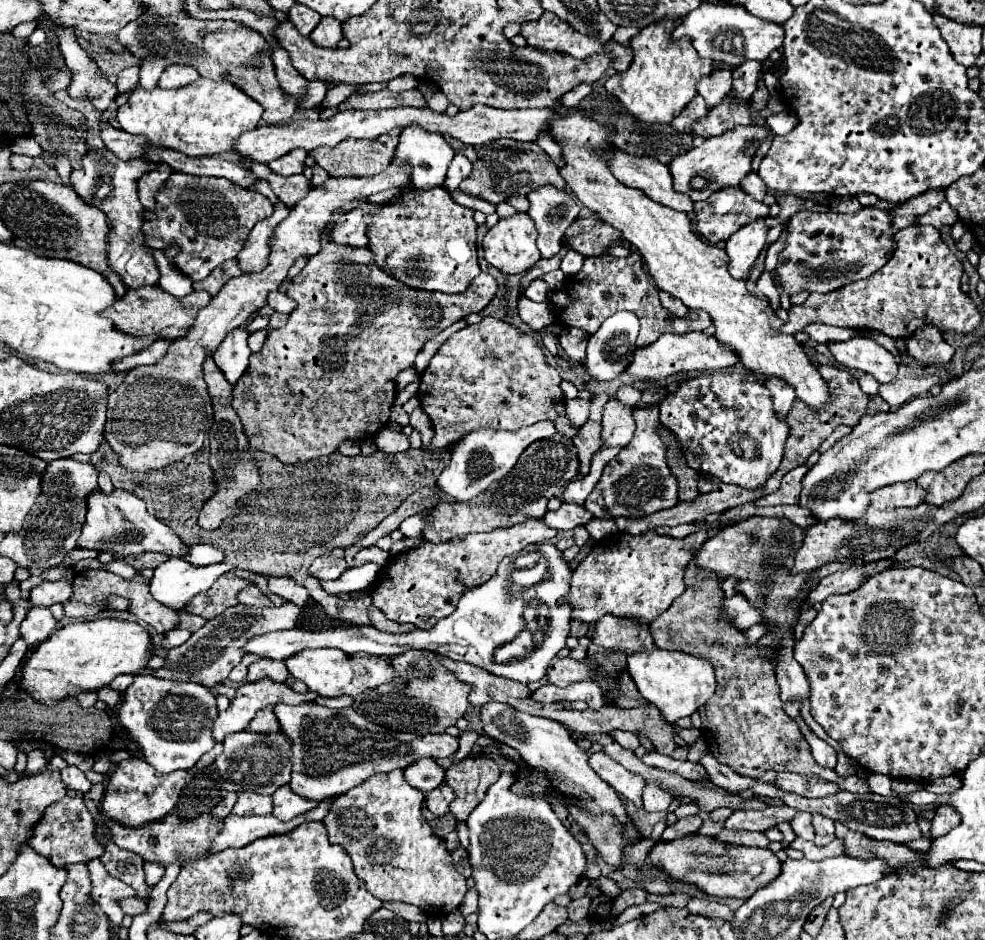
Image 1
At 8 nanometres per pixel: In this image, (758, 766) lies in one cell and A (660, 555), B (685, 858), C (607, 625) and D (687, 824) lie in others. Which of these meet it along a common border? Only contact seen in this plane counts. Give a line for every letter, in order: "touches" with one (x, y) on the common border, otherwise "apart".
A: touches (677, 596)
B: apart
C: touches (651, 635)
D: apart

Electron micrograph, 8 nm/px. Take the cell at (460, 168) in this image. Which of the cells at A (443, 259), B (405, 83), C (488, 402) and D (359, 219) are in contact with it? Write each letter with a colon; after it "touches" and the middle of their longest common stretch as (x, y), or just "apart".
A: touches (446, 189)
B: apart
C: apart
D: apart

